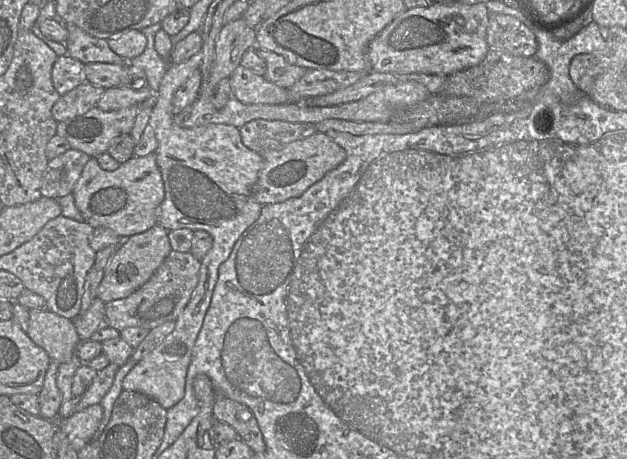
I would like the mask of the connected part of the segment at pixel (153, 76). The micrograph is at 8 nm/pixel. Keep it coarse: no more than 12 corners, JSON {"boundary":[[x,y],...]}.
{"boundary":[[159,23],[145,27],[143,53],[127,60],[142,69],[149,88],[158,91],[170,60],[154,48]]}

